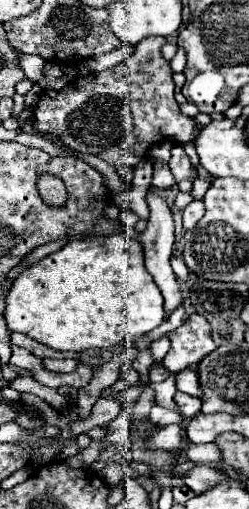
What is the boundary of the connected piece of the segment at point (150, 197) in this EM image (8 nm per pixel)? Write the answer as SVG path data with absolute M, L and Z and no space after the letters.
M147 190L147 204L149 204L149 210L151 210L151 216L149 216L149 224L145 228L145 232L141 234L141 244L143 244L143 250L145 250L145 262L147 262L147 270L149 274L155 278L155 282L159 284L161 292L165 294L165 312L169 316L171 310L175 310L183 296L181 296L181 286L171 270L171 252L173 252L173 244L175 244L175 226L173 226L173 212L171 208L167 206L167 202L155 192L155 190Z

